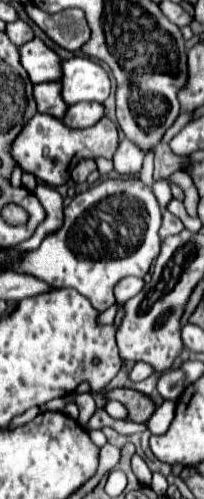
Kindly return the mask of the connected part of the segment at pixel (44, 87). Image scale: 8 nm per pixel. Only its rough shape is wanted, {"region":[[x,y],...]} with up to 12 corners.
{"region":[[60,82],[34,86],[38,110],[64,118],[68,104]]}

